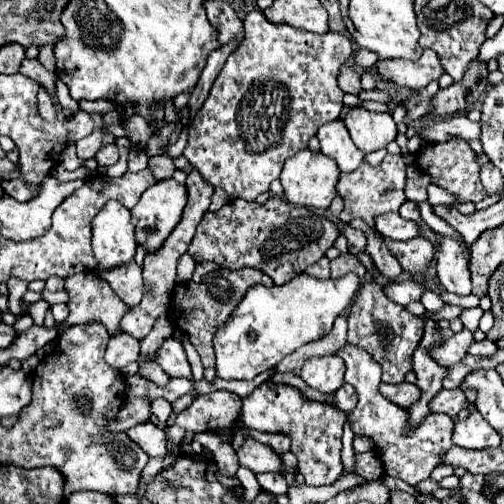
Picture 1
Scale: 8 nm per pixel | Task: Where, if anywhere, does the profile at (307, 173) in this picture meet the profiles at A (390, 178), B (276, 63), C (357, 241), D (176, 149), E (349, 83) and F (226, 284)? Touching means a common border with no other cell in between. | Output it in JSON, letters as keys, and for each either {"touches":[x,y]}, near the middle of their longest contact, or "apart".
{"A":{"touches":[336,183]},"B":{"touches":[288,158]},"C":"apart","D":"apart","E":"apart","F":"apart"}

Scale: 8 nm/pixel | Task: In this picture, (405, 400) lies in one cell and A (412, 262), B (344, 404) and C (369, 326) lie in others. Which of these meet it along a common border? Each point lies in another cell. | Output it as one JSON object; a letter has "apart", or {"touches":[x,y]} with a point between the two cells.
{"A":"apart","B":"apart","C":{"touches":[392,383]}}

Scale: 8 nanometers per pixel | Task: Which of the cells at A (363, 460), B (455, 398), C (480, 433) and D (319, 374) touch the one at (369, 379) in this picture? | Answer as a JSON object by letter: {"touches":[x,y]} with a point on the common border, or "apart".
{"A":{"touches":[380,460]},"B":{"touches":[443,413]},"C":{"touches":[451,433]},"D":{"touches":[344,366]}}

